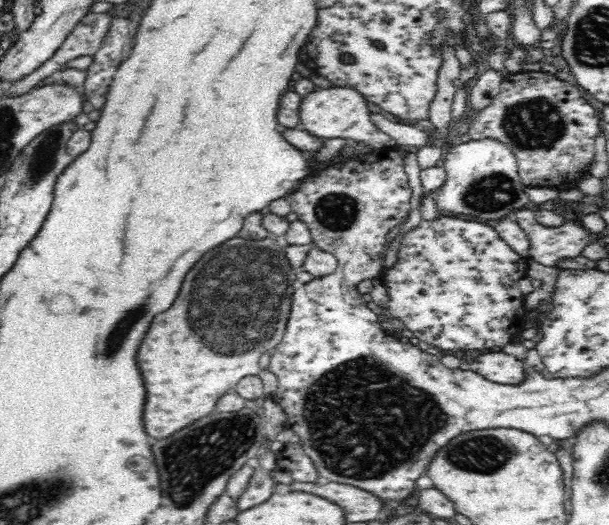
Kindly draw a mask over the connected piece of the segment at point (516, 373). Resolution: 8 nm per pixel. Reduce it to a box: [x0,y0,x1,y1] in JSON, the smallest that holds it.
[469,351,528,384]

